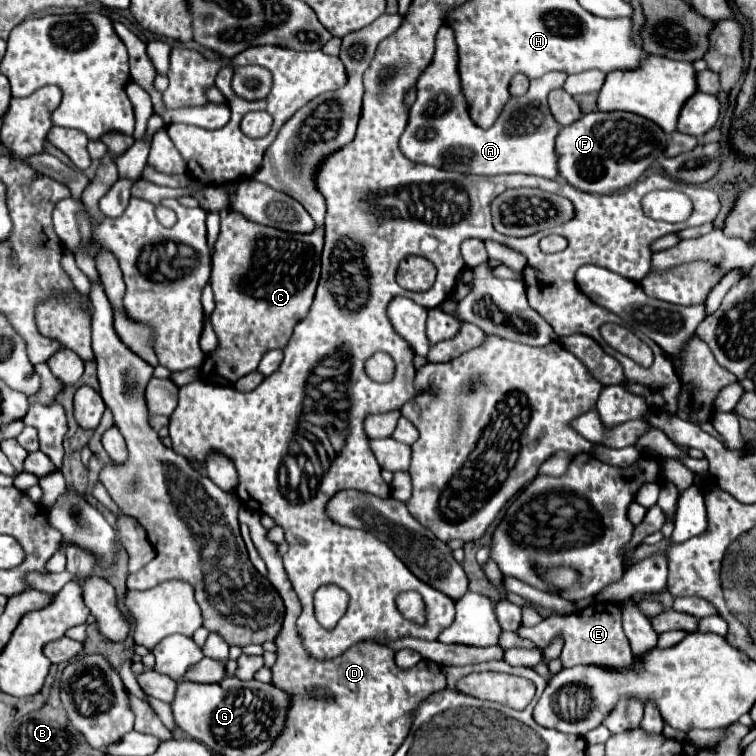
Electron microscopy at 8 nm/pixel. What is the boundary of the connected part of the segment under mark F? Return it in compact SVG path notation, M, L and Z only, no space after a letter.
M586 113L556 135L558 175L580 191L610 195L636 183L652 165L654 155L662 155L666 139L666 133L658 125L634 113Z

